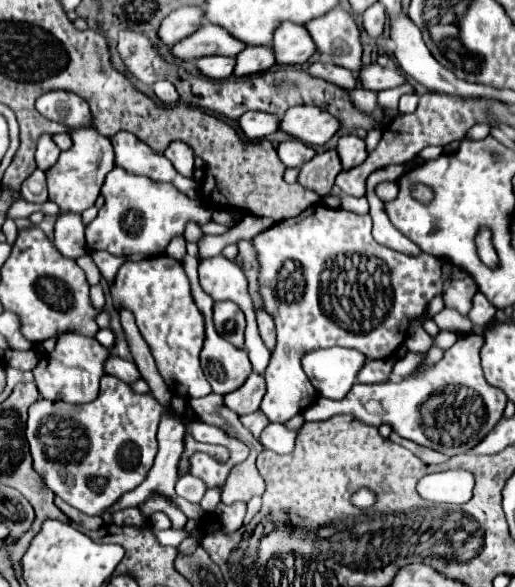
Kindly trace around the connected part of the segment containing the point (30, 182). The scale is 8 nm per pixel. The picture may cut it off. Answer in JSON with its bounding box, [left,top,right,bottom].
[21,170,47,204]

